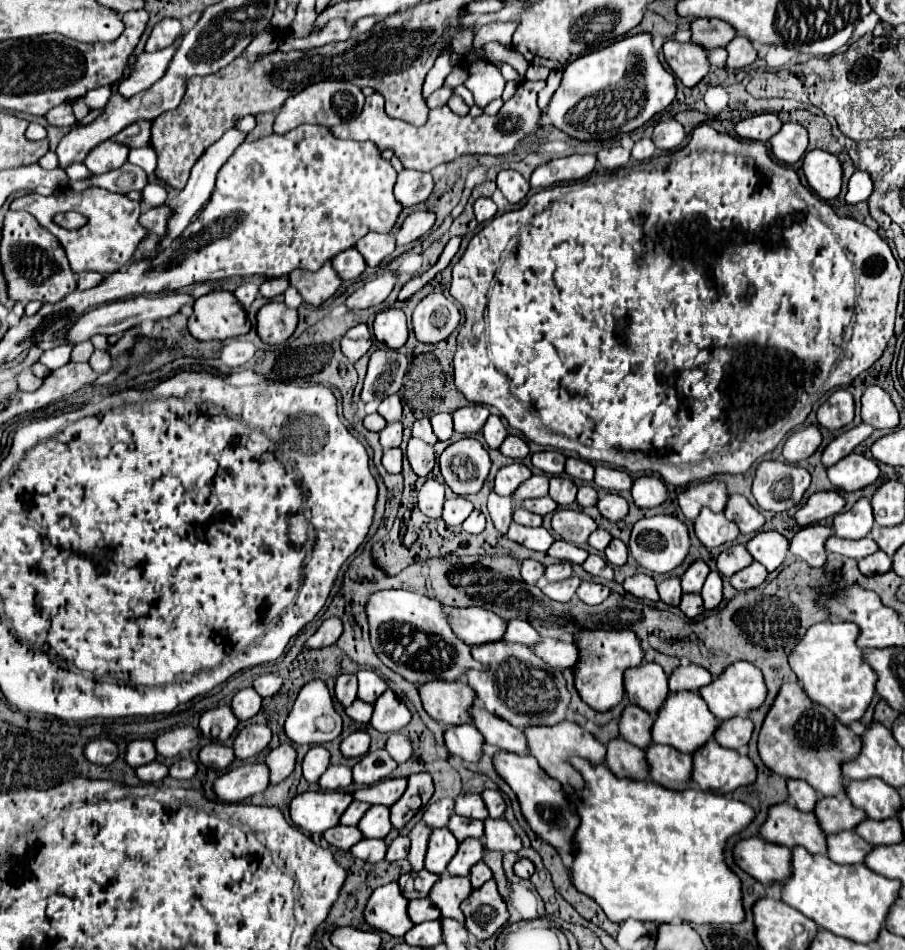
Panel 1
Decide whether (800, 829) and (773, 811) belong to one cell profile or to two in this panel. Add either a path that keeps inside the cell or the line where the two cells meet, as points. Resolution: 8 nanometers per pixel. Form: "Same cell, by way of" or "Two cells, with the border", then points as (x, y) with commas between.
Same cell, by way of (789, 820)

